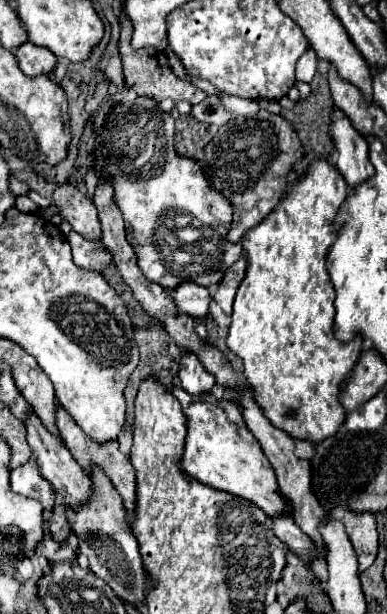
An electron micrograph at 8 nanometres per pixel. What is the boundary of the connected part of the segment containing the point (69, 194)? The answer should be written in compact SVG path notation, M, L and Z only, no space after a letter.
M71 182L61 184L53 194L53 202L59 208L61 218L65 218L73 226L73 230L83 234L85 238L101 238L101 224L95 204L89 196L81 194L79 188L75 188Z

